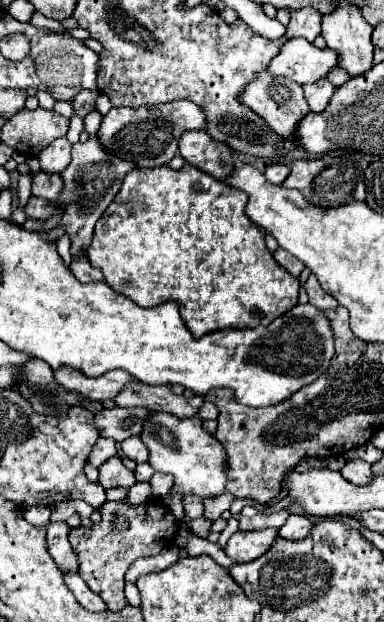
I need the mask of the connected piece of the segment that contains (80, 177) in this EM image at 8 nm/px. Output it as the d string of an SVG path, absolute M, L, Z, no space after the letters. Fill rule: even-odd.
M89 135L89 139L85 143L75 143L71 156L71 163L61 171L63 191L61 191L59 199L55 203L51 203L47 199L29 199L29 203L25 205L25 213L29 219L35 219L35 221L47 221L53 215L59 215L57 225L63 227L65 233L71 237L71 255L73 255L73 259L77 259L91 245L95 221L103 215L107 205L115 199L125 175L131 169L135 169L135 163L107 155L107 151L103 151L103 145L99 143L97 135Z

